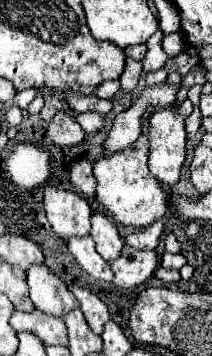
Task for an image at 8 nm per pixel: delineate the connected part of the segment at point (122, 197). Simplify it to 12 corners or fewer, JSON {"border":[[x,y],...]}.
{"border":[[149,121],[131,147],[93,167],[115,223],[149,227],[169,211],[149,173]]}

